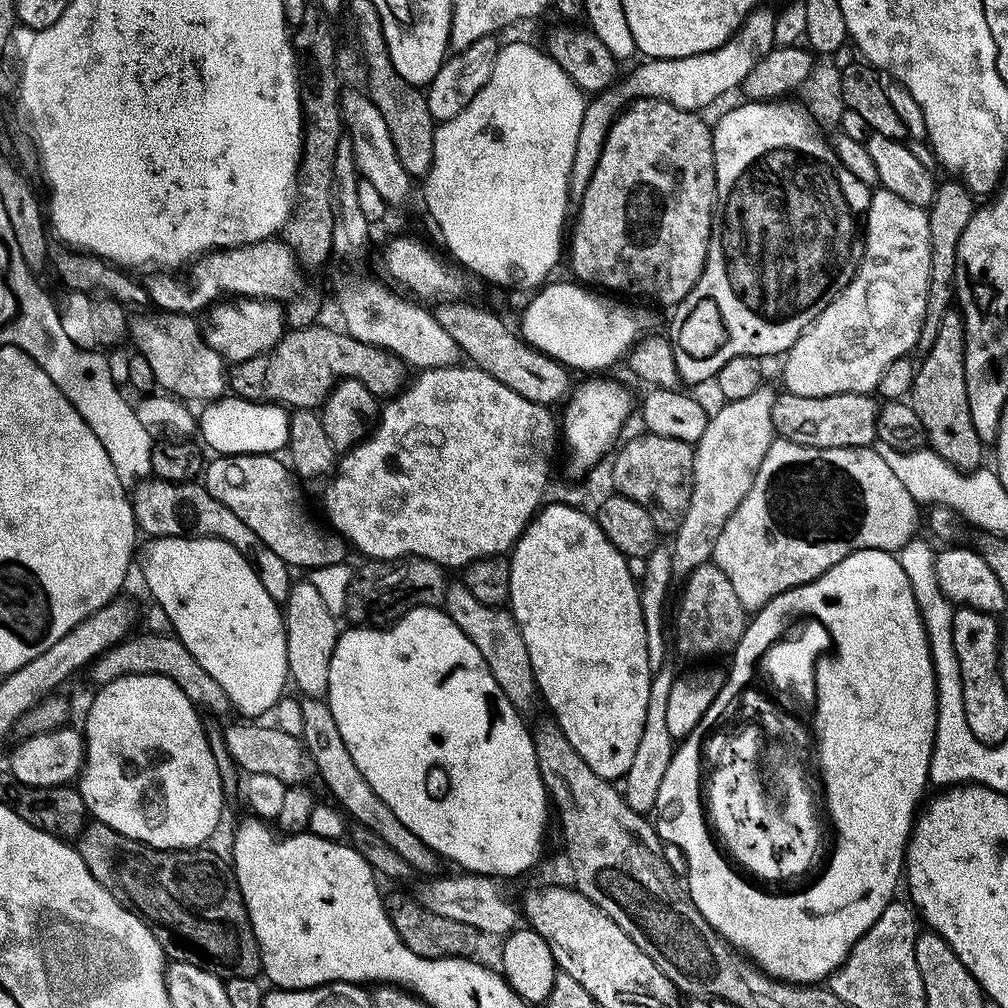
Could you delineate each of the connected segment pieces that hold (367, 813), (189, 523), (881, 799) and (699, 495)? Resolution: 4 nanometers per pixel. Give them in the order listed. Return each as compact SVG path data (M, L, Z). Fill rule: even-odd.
M316 698L301 699L300 709L304 731L302 739L308 747L308 753L312 756L313 762L316 763L319 779L322 778L328 783L329 790L336 798L335 803L353 821L356 819L356 822L368 828L373 836L382 838L383 842L392 846L414 868L415 873L424 878L435 877L436 863L438 863L436 851L426 846L422 838L418 838L418 834L402 826L394 810L390 810L390 806L386 806L386 802L382 802L382 798L374 794L370 782L362 778L362 770L354 766L354 758L350 758L350 750L346 750L346 742L342 742L342 734L338 734L338 722L334 722L334 714L330 714L330 710Z
M153 479L151 482L141 483L130 499L132 513L136 515L139 531L143 535L145 532L148 538L213 536L230 542L230 546L234 546L252 563L262 586L266 586L266 594L270 594L270 598L274 598L274 602L278 605L288 603L288 596L294 583L293 577L288 577L290 575L288 565L282 562L282 558L278 558L278 554L274 554L274 550L270 550L270 546L262 542L262 538L254 535L250 526L246 526L246 522L242 522L242 518L238 518L234 510L222 506L218 498L208 493L203 483L171 484L165 480Z
M857 548L849 554L849 556L843 556L837 563L833 564L830 570L826 570L816 580L811 580L809 584L803 584L797 588L791 588L785 592L780 592L777 596L767 600L765 604L759 608L755 613L756 616L747 621L744 633L740 639L740 643L736 645L734 649L734 655L732 659L732 670L735 673L741 672L744 668L744 656L760 656L760 648L768 648L768 636L776 636L776 632L784 632L784 628L788 628L788 636L784 636L784 644L776 644L776 648L772 648L772 652L768 652L768 668L776 668L776 676L784 676L784 672L788 672L788 668L812 668L812 672L816 672L816 688L820 688L820 716L816 716L816 728L820 728L820 760L824 760L824 776L828 776L828 796L832 796L832 802L830 800L819 800L813 798L812 800L802 800L798 796L798 818L802 816L802 812L806 812L806 840L798 840L794 838L796 834L802 834L798 828L798 832L792 832L796 828L788 826L786 822L786 808L788 808L788 796L786 796L786 802L780 800L780 794L786 794L786 790L794 790L792 786L788 788L780 778L778 782L776 780L766 780L766 782L754 782L754 770L750 766L750 762L746 762L744 758L738 758L736 752L730 748L730 746L720 746L710 734L700 734L700 740L698 740L698 760L696 760L696 750L685 746L683 743L679 745L673 751L672 761L670 766L666 766L666 774L662 778L662 786L658 790L658 802L654 809L654 832L657 837L661 836L668 844L673 844L676 848L681 848L684 851L684 856L688 859L688 884L686 883L686 891L688 893L688 899L694 902L694 906L702 914L702 918L706 918L706 922L710 922L710 926L716 929L716 932L723 940L727 940L737 952L743 954L749 961L752 960L761 969L759 970L765 976L771 976L773 980L783 980L786 984L795 984L797 986L816 986L821 982L827 981L831 977L832 973L837 968L841 968L844 965L844 961L847 960L849 954L852 952L852 948L859 942L871 928L876 927L876 923L879 921L882 910L886 910L886 906L892 903L894 897L897 895L896 883L901 883L902 873L906 868L906 849L908 847L908 837L912 835L912 826L914 823L914 811L912 812L912 804L919 805L921 803L920 795L924 792L924 786L929 785L928 767L932 761L932 742L934 740L934 730L936 729L936 679L934 678L934 670L932 669L932 659L930 658L930 650L928 649L928 639L924 633L924 624L920 621L920 607L916 605L916 599L914 598L914 590L910 586L910 578L906 578L906 570L902 570L899 559L891 551L882 548ZM762 786L770 786L768 790L778 790L778 792L772 792L772 794L778 794L776 796L776 802L768 800L766 798L766 788L762 792Z
M761 386L754 394L746 394L746 398L721 403L721 408L709 415L706 430L692 454L690 506L674 534L676 541L670 547L673 561L679 567L681 564L684 570L711 561L720 531L755 484L756 472L774 439L772 407L776 405L776 397L775 391Z

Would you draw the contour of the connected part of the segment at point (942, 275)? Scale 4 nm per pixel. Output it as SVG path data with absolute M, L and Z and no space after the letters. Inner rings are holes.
M963 183L944 184L936 196L936 205L928 212L928 225L932 239L932 265L930 266L930 282L928 283L928 301L924 325L920 327L919 343L930 346L936 340L938 330L944 325L949 315L948 307L954 304L954 285L956 282L956 259L958 258L958 242L962 230L974 211L973 197Z

